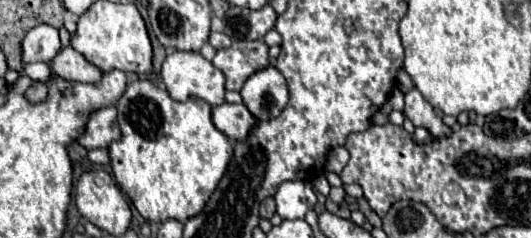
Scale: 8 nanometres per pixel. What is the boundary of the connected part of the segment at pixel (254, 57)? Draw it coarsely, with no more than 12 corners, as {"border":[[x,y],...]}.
{"border":[[236,40],[212,64],[226,90],[240,92],[252,74],[270,66],[262,40]]}

